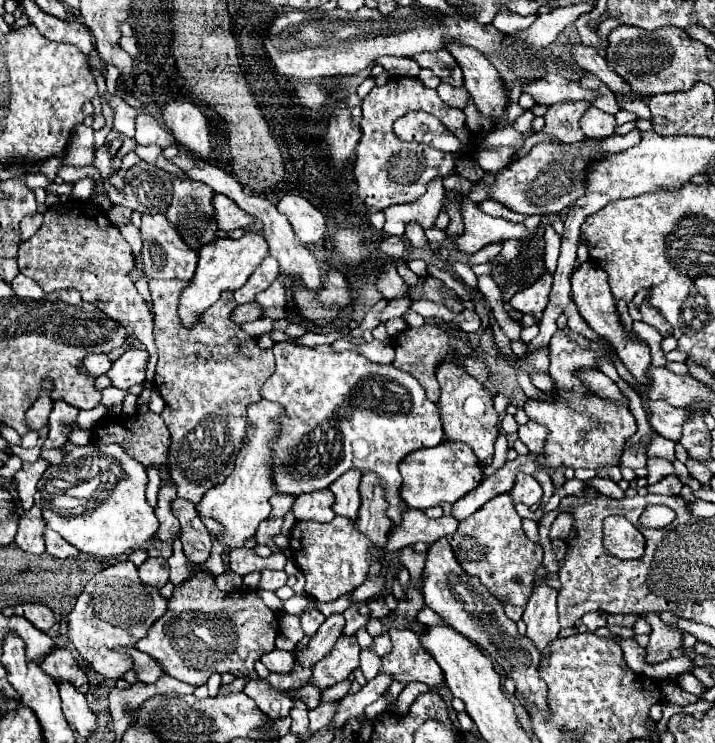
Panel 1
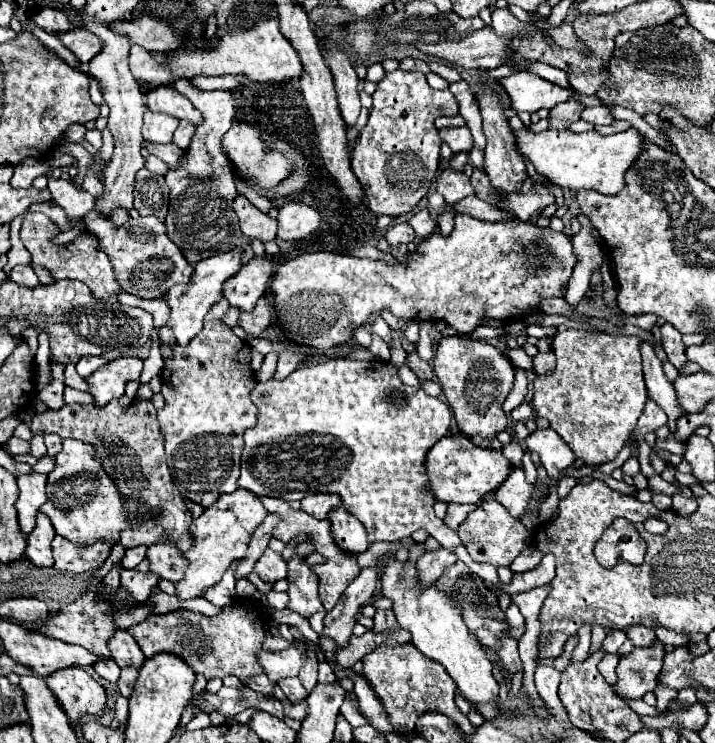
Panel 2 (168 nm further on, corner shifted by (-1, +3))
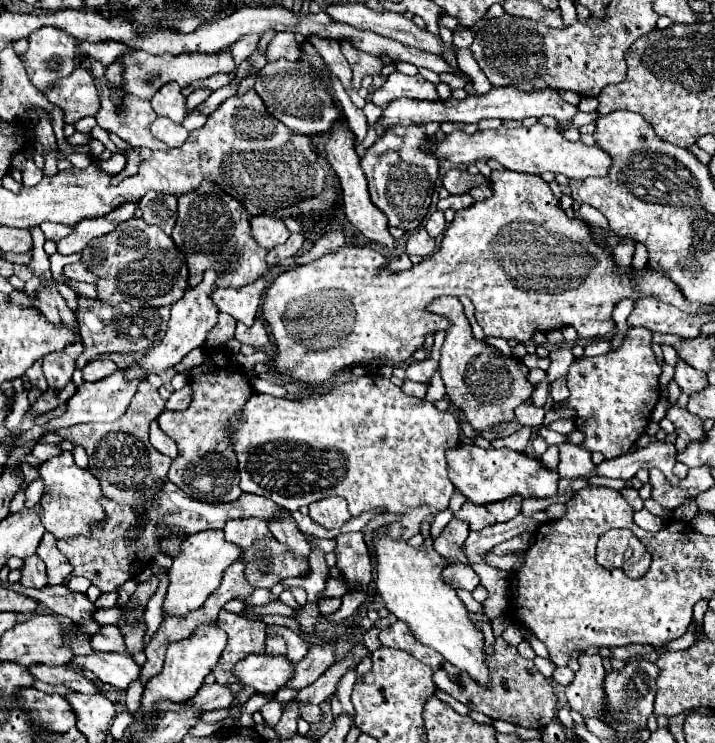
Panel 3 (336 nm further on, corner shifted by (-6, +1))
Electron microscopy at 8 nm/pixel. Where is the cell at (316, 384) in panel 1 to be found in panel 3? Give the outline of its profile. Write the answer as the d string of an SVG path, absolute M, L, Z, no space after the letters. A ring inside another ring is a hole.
M366 374L356 382L332 388L328 394L302 400L256 392L246 402L242 418L230 418L230 432L230 446L238 458L240 490L270 498L288 512L326 496L342 496L348 500L352 516L380 506L388 512L402 512L402 520L390 524L390 534L408 540L420 532L420 524L428 514L446 510L454 494L446 470L446 450L458 446L460 424L456 416L450 410L440 412L428 400L402 394L398 386L382 376Z

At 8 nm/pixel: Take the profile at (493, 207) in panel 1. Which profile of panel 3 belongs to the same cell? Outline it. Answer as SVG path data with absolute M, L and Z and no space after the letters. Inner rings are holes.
M460 194L460 196L448 196L446 200L440 200L438 202L438 210L448 210L448 208L452 208L452 210L464 210L464 208L468 208L468 206L472 206L474 204L474 200L472 200L472 196L468 196L468 194Z

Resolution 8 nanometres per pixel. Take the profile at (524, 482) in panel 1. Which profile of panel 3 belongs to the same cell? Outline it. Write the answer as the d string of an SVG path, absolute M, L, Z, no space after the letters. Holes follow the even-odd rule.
M512 496L512 498L506 498L502 502L488 504L486 508L494 514L496 522L508 522L508 520L512 520L512 518L516 518L520 514L520 504L522 504L522 498Z

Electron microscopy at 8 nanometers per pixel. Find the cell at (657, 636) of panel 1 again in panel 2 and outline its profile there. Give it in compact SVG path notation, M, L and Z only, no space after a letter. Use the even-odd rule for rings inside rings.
M655 640L647 648L633 648L617 666L617 694L625 698L643 698L657 684L657 676L663 668L665 644Z

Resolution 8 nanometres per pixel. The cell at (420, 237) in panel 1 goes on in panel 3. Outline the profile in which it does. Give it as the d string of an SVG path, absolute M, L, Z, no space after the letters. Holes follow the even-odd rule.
M434 212L430 218L428 218L428 222L426 222L426 232L430 234L430 236L440 236L442 232L444 232L444 228L446 228L446 220L444 220L444 214L442 212Z

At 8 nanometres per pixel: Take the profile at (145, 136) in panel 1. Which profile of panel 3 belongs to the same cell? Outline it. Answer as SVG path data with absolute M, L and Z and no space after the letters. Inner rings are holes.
M164 116L156 118L152 122L152 134L158 140L166 142L170 148L180 148L188 138L188 130L182 124L176 124L176 122L172 122L170 118L164 118Z

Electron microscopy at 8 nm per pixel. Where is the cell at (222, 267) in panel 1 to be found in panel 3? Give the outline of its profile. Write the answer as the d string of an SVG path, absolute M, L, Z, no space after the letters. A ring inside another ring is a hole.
M208 270L202 278L202 282L194 288L190 288L174 306L172 306L172 316L170 316L170 322L168 322L168 332L166 336L162 338L160 344L156 344L154 348L150 348L146 352L146 356L142 356L138 362L134 362L130 368L128 368L128 374L126 378L128 380L134 380L134 378L140 378L140 380L146 380L150 374L164 374L168 368L174 368L190 350L194 348L200 348L204 346L206 342L206 336L208 332L214 328L216 320L218 320L218 310L216 310L216 304L212 302L210 298L210 292L214 290L214 282L220 274L216 274L214 270Z

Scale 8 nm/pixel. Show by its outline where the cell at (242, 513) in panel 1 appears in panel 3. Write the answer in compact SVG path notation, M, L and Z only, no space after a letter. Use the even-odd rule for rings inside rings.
M206 530L200 534L192 534L182 542L180 554L174 558L174 564L170 568L170 586L166 590L166 598L162 604L164 614L186 618L188 612L198 610L204 606L206 598L220 586L222 572L238 560L240 546L230 544L224 540L222 530Z

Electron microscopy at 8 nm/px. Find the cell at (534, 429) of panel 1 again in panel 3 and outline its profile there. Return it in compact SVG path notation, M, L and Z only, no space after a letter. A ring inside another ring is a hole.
M560 444L558 474L566 476L566 478L572 478L572 476L592 478L592 476L596 476L596 464L592 462L590 452L584 450L582 446Z

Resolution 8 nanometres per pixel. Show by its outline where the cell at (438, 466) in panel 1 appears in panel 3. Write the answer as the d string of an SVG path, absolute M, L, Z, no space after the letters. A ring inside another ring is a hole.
M460 444L446 454L448 458L448 476L456 490L460 490L470 502L490 504L500 502L510 496L522 498L548 498L558 492L558 472L548 470L534 454L522 454L514 450L484 450L476 444Z

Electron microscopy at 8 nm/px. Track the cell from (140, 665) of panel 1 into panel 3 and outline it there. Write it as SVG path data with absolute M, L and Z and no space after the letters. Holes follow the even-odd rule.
M100 626L98 632L90 636L90 644L100 652L128 652L124 650L124 638L120 638L116 626Z

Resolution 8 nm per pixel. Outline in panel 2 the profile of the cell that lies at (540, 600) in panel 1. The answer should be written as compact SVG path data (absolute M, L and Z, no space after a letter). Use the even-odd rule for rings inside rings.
M537 656L537 668L535 668L535 686L537 686L537 692L543 698L543 702L547 704L547 708L557 716L557 720L563 720L563 724L569 724L567 714L563 710L563 704L561 704L561 700L557 696L559 678L561 678L561 674L553 666L545 664Z

